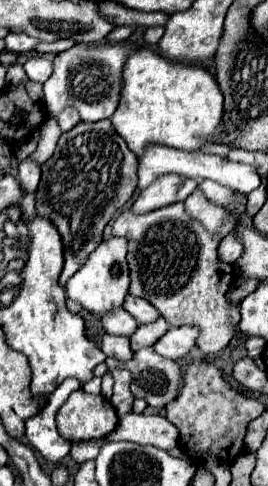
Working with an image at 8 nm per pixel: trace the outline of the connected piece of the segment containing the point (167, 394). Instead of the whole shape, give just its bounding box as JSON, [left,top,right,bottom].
[106,348,182,410]

